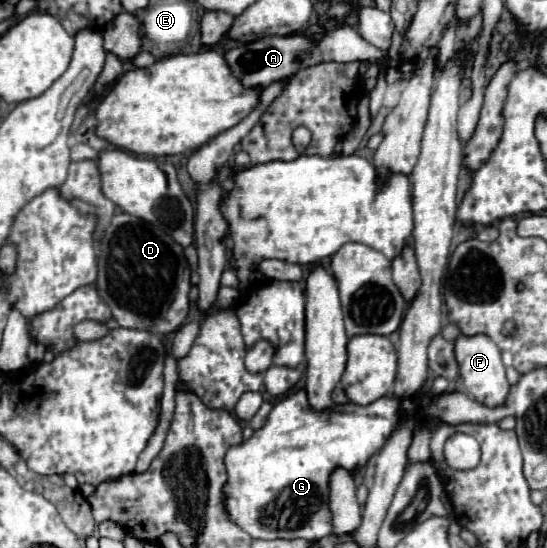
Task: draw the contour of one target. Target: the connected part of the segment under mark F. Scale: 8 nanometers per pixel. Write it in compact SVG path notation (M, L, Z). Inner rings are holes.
M459 334L455 340L455 358L459 360L459 376L469 396L473 396L477 402L485 406L499 406L505 402L509 394L509 382L505 378L505 366L501 362L501 352L489 336Z

